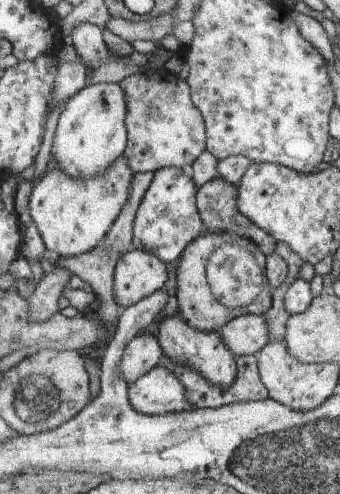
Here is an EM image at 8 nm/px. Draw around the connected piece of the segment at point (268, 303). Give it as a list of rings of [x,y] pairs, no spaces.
[[[205,228],[201,237],[196,238],[194,242],[190,242],[190,246],[188,246],[185,253],[182,254],[182,258],[177,266],[177,301],[179,303],[179,314],[186,323],[189,323],[190,326],[196,328],[196,330],[218,332],[222,330],[228,322],[240,316],[250,314],[266,315],[272,309],[274,289],[272,286],[269,286],[268,283],[263,289],[263,293],[249,306],[229,308],[228,306],[224,306],[222,302],[216,300],[216,296],[214,296],[210,282],[208,281],[208,262],[210,262],[210,256],[218,250],[223,241],[231,238],[227,232],[210,232],[208,228]]]

